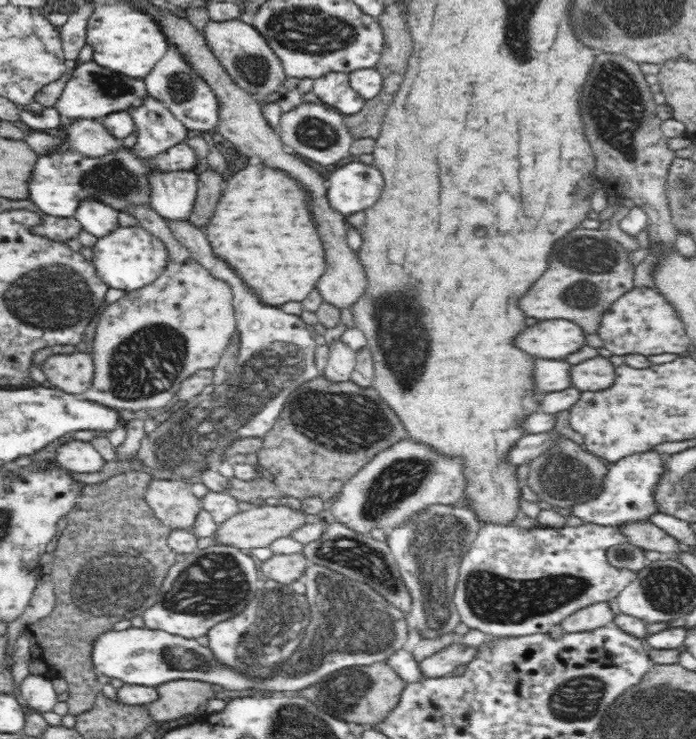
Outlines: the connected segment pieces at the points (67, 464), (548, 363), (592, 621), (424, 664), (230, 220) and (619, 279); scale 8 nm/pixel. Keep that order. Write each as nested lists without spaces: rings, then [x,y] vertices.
[[[68,441],[57,448],[56,456],[56,462],[71,472],[98,472],[106,463],[91,441]]]
[[[536,358],[536,390],[540,394],[564,390],[572,386],[570,378],[571,364],[565,359],[548,360]]]
[[[608,602],[591,605],[567,616],[561,622],[561,628],[567,633],[573,631],[590,631],[606,625],[613,625],[614,612]]]
[[[459,641],[450,644],[419,662],[420,673],[428,678],[441,678],[451,675],[457,666],[468,664],[479,652],[479,647],[464,648]]]
[[[252,161],[244,169],[232,173],[222,190],[222,198],[216,206],[214,216],[206,230],[214,228],[216,234],[206,234],[216,258],[222,258],[256,294],[264,304],[279,307],[286,302],[300,302],[310,294],[314,282],[324,274],[324,250],[316,234],[316,226],[310,220],[308,212],[308,194],[298,186],[296,180],[278,172],[275,167],[264,162]]]
[[[579,226],[568,232],[560,242],[556,242],[556,250],[552,250],[552,258],[548,261],[548,268],[540,282],[536,282],[536,286],[532,286],[532,290],[528,290],[528,294],[524,296],[524,302],[520,302],[520,306],[524,306],[524,314],[539,321],[564,319],[575,322],[585,333],[596,333],[604,311],[635,287],[632,279],[636,267],[628,260],[628,254],[628,249],[620,245],[620,242],[609,238],[605,230],[585,229]]]

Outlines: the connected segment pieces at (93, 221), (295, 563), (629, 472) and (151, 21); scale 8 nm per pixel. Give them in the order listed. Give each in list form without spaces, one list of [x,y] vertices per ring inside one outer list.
[[[84,201],[76,209],[75,217],[81,222],[83,230],[99,239],[120,227],[119,213],[118,209],[112,209],[104,202]]]
[[[296,552],[290,555],[274,554],[266,562],[262,562],[260,570],[266,579],[290,586],[296,580],[302,580],[307,566],[308,561],[303,552]]]
[[[640,452],[621,458],[609,464],[608,472],[603,476],[602,492],[584,503],[570,507],[572,516],[578,516],[584,523],[592,522],[600,526],[628,525],[636,520],[648,520],[650,514],[658,512],[658,500],[655,490],[666,472],[664,456],[656,452]]]
[[[126,2],[95,5],[94,12],[88,18],[86,43],[92,45],[93,62],[114,73],[134,78],[148,76],[169,46],[166,35],[155,19]]]

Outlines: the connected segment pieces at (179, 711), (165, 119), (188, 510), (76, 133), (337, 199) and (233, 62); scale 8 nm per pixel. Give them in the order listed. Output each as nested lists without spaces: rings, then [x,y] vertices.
[[[171,681],[156,687],[156,691],[159,698],[145,707],[159,723],[194,714],[208,700],[219,696],[212,685],[201,681]]]
[[[149,95],[144,98],[141,106],[125,111],[131,114],[135,131],[138,132],[134,151],[139,158],[154,158],[170,146],[187,140],[189,131],[173,116],[169,108]]]
[[[152,478],[143,498],[166,528],[193,532],[194,521],[200,512],[199,498],[188,491],[185,478]]]
[[[74,119],[66,128],[65,137],[68,145],[80,154],[90,158],[106,156],[108,152],[117,150],[122,146],[122,141],[116,139],[96,119]]]
[[[357,160],[334,170],[328,182],[328,202],[345,217],[372,207],[384,190],[378,169]]]
[[[240,19],[213,21],[203,28],[203,35],[212,53],[219,60],[232,81],[250,94],[270,94],[278,90],[278,84],[286,77],[280,58],[268,45],[268,40],[254,26]]]

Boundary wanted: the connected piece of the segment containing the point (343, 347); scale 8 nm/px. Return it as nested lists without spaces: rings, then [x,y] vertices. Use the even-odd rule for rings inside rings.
[[[340,340],[330,344],[329,357],[320,375],[332,382],[350,381],[356,367],[357,352]]]

